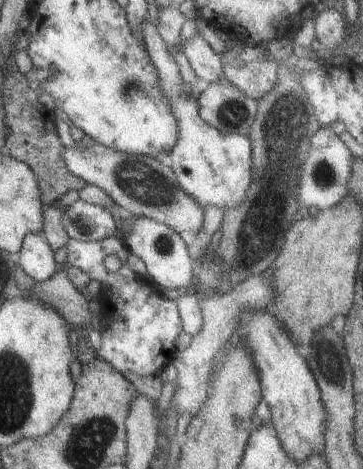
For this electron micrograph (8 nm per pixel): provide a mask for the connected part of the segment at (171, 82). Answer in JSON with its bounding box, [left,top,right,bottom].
[140,19,253,211]

